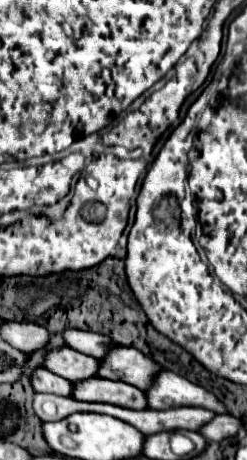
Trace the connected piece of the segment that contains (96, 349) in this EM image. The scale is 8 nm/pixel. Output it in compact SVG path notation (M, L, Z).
M64 329L62 331L62 339L68 347L92 355L92 357L102 357L102 353L106 353L106 349L110 349L110 345L114 341L110 341L110 337L100 335L100 333L92 333L92 331L80 331L80 329Z

